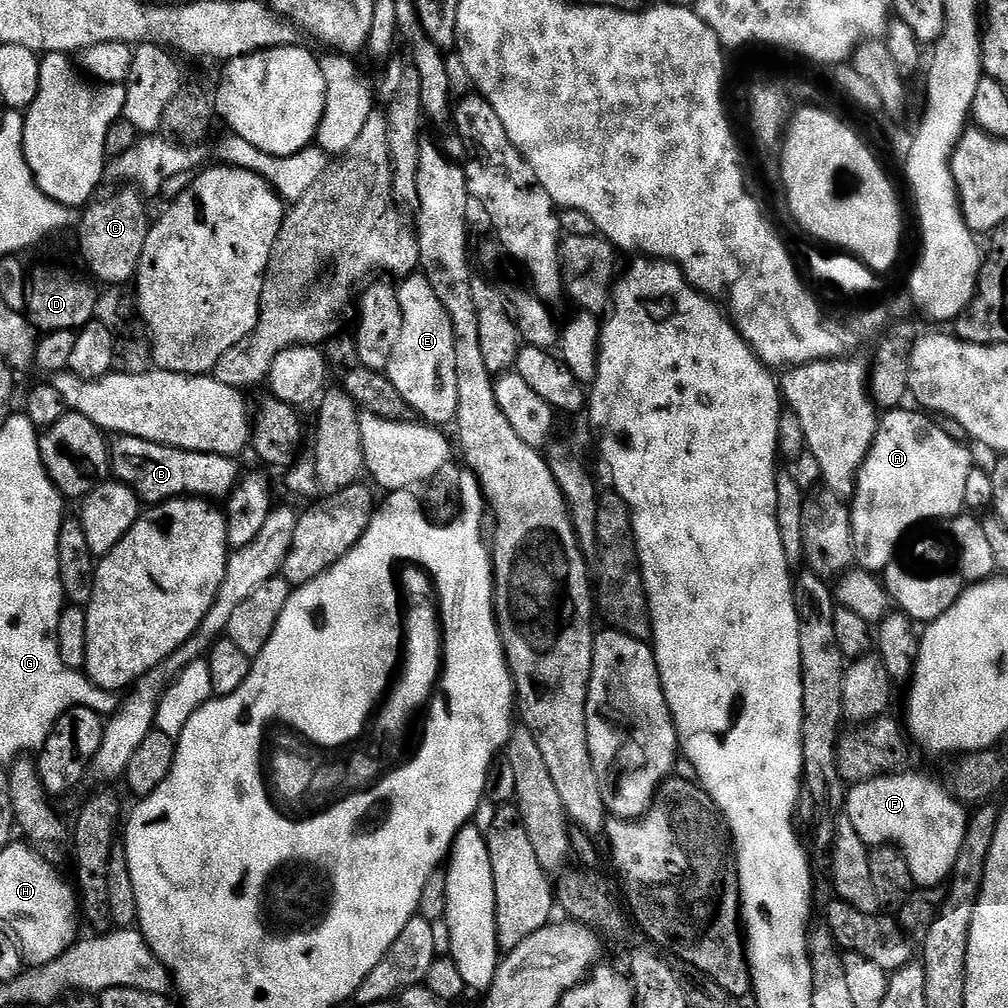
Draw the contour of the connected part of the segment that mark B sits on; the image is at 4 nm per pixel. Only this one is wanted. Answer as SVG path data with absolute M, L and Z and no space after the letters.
M116 436L111 441L111 475L119 483L126 485L136 493L136 497L145 505L164 504L167 500L179 500L184 497L199 498L209 502L227 501L242 475L242 468L231 456L222 454L202 454L187 452L146 438Z

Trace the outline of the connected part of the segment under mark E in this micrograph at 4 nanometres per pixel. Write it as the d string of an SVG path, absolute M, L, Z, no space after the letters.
M423 274L405 276L398 284L402 306L402 334L394 346L386 375L400 397L421 421L433 426L451 425L458 410L458 374L454 374L453 316L446 309Z

